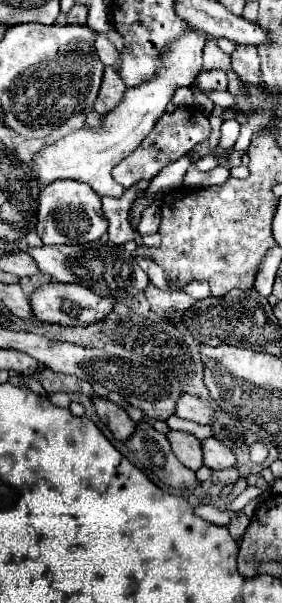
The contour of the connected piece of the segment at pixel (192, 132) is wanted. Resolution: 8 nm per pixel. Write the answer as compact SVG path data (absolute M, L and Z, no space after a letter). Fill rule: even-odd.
M177 106L177 110L173 112L165 112L159 120L157 120L157 128L165 128L167 132L163 134L165 140L163 144L155 144L151 142L153 138L147 138L139 148L135 148L125 160L121 160L115 168L113 168L113 180L119 182L121 186L129 188L131 184L135 184L137 180L145 178L151 180L161 168L165 168L167 164L171 164L173 160L181 158L183 154L189 154L199 142L207 140L211 134L211 124L209 118L197 108L197 106Z

